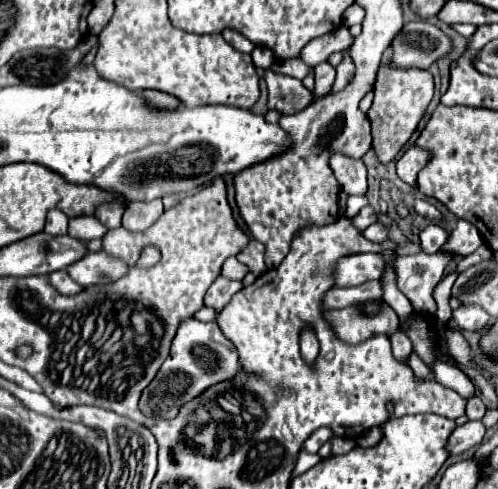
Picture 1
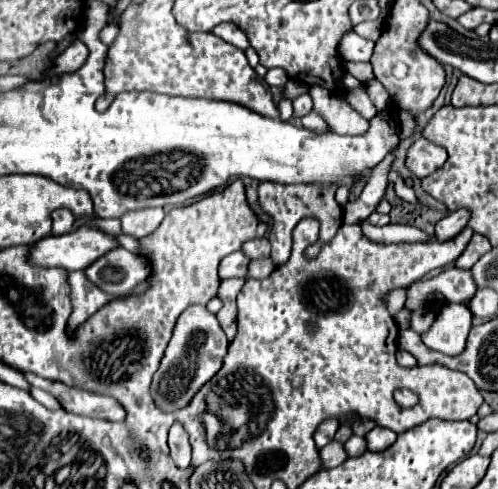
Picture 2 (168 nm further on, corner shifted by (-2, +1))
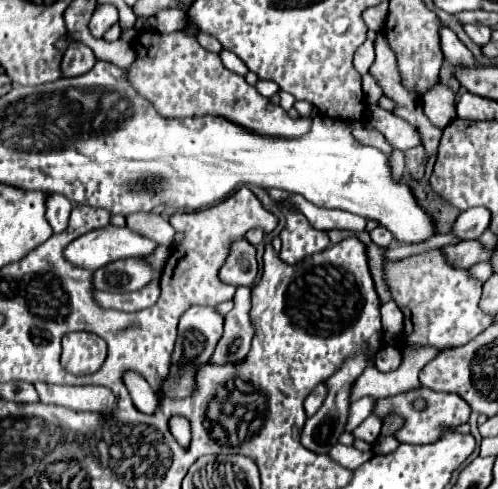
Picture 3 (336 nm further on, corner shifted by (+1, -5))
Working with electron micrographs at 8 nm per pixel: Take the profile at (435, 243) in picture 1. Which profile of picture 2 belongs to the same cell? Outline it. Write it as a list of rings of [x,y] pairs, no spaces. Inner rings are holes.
[[[460,208],[460,210],[456,210],[456,212],[450,212],[446,218],[442,218],[442,220],[436,224],[436,238],[438,238],[440,242],[456,238],[456,236],[468,226],[468,218],[470,218],[470,214],[468,214],[468,210],[464,210],[464,208]]]

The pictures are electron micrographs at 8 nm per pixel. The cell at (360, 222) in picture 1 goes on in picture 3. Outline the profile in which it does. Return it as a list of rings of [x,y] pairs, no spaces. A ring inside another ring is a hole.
[[[377,226],[371,230],[371,240],[377,244],[377,246],[389,246],[393,242],[393,234],[383,228],[383,226]]]

